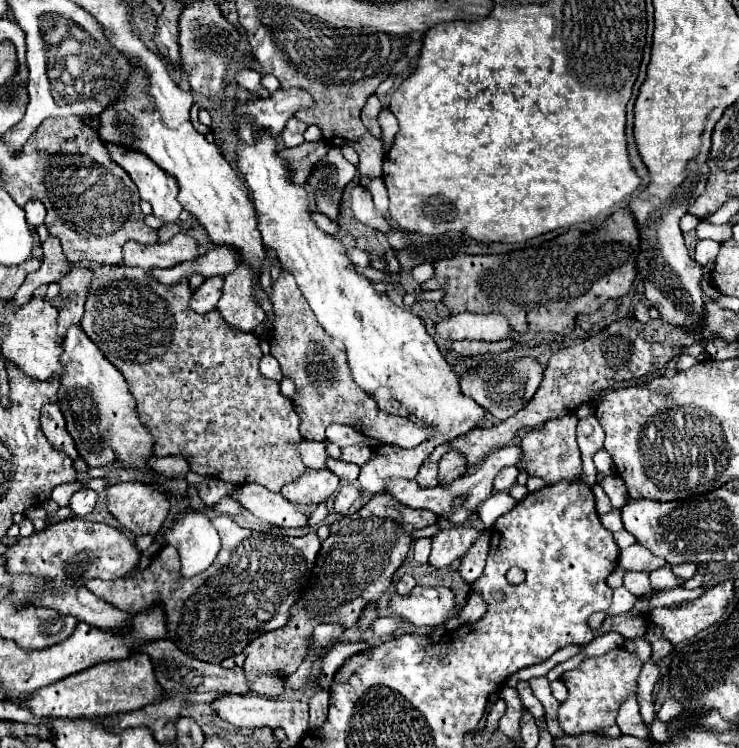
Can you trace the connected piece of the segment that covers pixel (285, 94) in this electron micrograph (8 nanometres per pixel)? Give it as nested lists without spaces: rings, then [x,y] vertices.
[[[276,89],[268,99],[256,99],[248,103],[240,103],[236,113],[254,115],[256,125],[262,129],[270,129],[274,135],[280,133],[286,121],[302,107],[310,107],[312,97],[302,89]]]

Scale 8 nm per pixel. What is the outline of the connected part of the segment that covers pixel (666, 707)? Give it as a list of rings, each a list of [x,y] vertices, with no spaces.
[[[665,701],[661,709],[656,713],[655,719],[668,725],[672,720],[676,719],[678,715],[678,705],[674,701]]]

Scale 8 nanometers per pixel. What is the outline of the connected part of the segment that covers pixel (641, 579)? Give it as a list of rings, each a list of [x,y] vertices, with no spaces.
[[[626,571],[624,573],[624,587],[628,587],[636,597],[646,595],[650,591],[648,573],[632,573],[632,571]]]

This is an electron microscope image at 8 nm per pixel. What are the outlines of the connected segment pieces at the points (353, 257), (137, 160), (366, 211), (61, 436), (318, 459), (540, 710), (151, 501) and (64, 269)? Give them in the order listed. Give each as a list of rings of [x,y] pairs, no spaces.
[[[351,248],[348,250],[348,258],[360,267],[369,267],[369,258],[366,252],[358,249]]]
[[[118,145],[106,147],[112,159],[120,167],[124,167],[132,181],[138,185],[140,197],[152,205],[152,213],[164,223],[176,223],[182,211],[182,205],[176,199],[178,197],[176,179],[136,151],[128,151]]]
[[[362,185],[354,187],[352,189],[352,195],[350,195],[350,203],[352,203],[352,211],[354,211],[354,217],[358,221],[366,225],[370,225],[373,229],[382,231],[384,235],[390,233],[390,225],[388,221],[375,209],[373,198]]]
[[[46,403],[42,409],[42,431],[48,437],[48,441],[56,447],[66,451],[66,455],[70,455],[72,459],[78,459],[76,453],[76,443],[72,441],[66,425],[64,425],[64,415],[60,413],[58,403]]]
[[[304,439],[300,443],[300,453],[302,453],[302,461],[304,461],[306,467],[326,469],[328,451],[324,449],[324,443],[322,441],[308,441],[308,439]]]
[[[520,680],[516,686],[519,697],[524,707],[532,713],[535,718],[544,716],[545,710],[542,704],[534,697],[528,681]]]
[[[126,481],[106,489],[108,511],[136,535],[156,535],[170,503],[162,489],[144,481]]]
[[[48,237],[48,241],[42,243],[42,249],[44,249],[42,267],[36,273],[26,277],[22,287],[12,297],[12,307],[24,307],[24,303],[28,299],[32,299],[32,293],[40,285],[46,285],[46,283],[52,283],[52,281],[60,281],[60,277],[64,277],[70,271],[70,263],[64,257],[64,251],[62,251],[60,241],[56,237]]]

